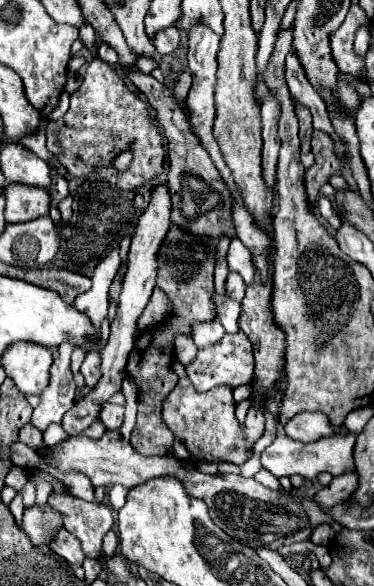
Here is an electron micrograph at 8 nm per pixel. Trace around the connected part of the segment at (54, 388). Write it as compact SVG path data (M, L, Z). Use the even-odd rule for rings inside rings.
M62 344L50 366L50 382L40 394L40 404L32 412L30 424L44 432L50 424L60 424L62 416L74 406L76 384L70 372L70 354L74 346Z

